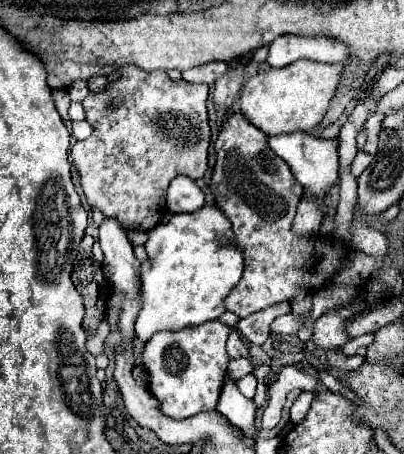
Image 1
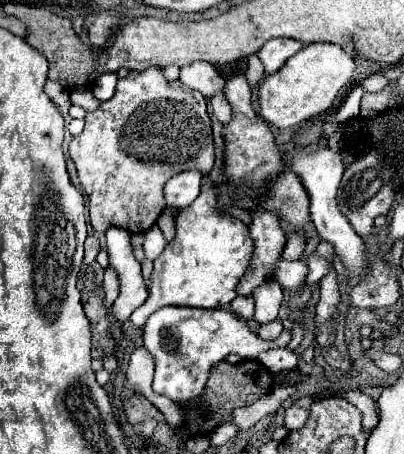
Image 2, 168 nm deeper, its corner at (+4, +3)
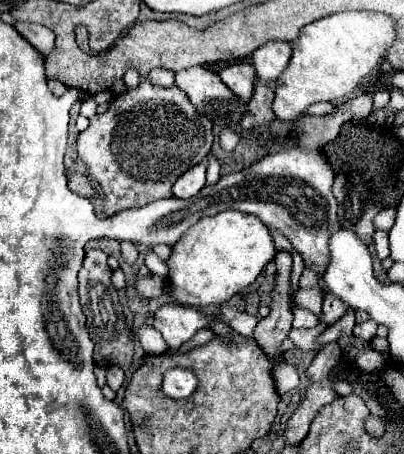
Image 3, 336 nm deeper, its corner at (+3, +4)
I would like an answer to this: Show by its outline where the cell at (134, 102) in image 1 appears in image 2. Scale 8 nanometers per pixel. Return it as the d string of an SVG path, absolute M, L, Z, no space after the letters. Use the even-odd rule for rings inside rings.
M160 68L130 72L126 78L118 80L114 96L100 102L98 110L88 112L84 120L86 126L82 134L74 136L70 142L70 158L78 170L80 184L88 194L90 224L98 232L104 232L108 226L124 228L130 234L146 232L166 208L162 188L168 178L184 170L198 170L200 174L212 170L214 142L206 98L196 90L188 90L180 80L168 82Z

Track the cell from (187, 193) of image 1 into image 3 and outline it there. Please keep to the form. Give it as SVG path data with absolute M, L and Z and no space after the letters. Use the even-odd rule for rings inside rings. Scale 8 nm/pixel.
M199 163L177 179L177 183L173 185L173 195L179 199L189 199L197 195L203 185L205 185L205 163Z

